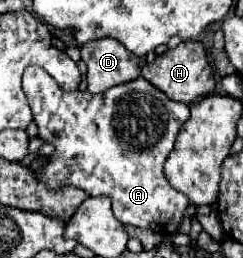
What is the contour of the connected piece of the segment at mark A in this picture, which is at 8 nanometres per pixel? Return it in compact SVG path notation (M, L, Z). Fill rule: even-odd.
M30 66L24 70L22 88L30 102L32 118L38 126L38 138L54 146L54 152L48 156L46 164L34 170L38 182L42 182L48 190L62 190L66 186L76 186L90 196L102 196L102 194L110 196L114 216L122 224L150 228L162 236L178 232L182 214L190 202L182 192L170 188L162 172L162 166L174 148L182 124L190 118L190 108L186 104L170 100L142 76L126 84L112 86L102 94L90 94L80 90L66 92L54 82L54 78L50 78L46 70Z

